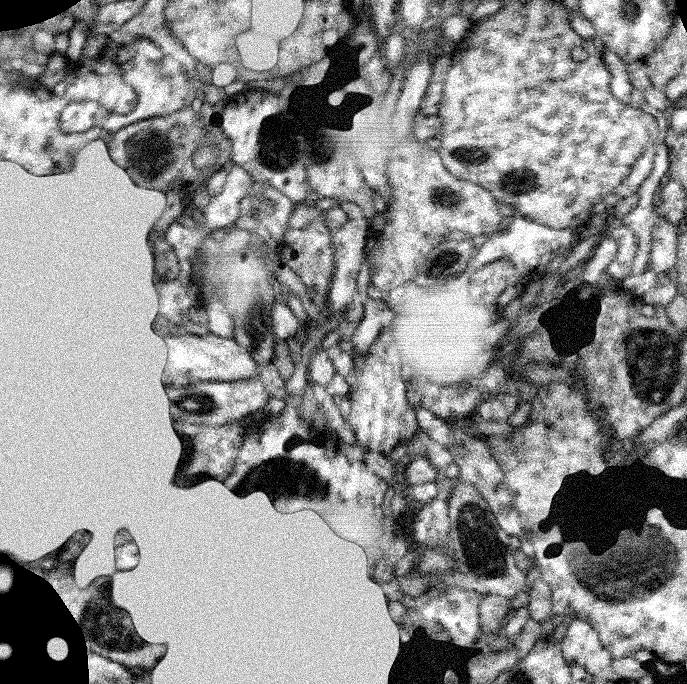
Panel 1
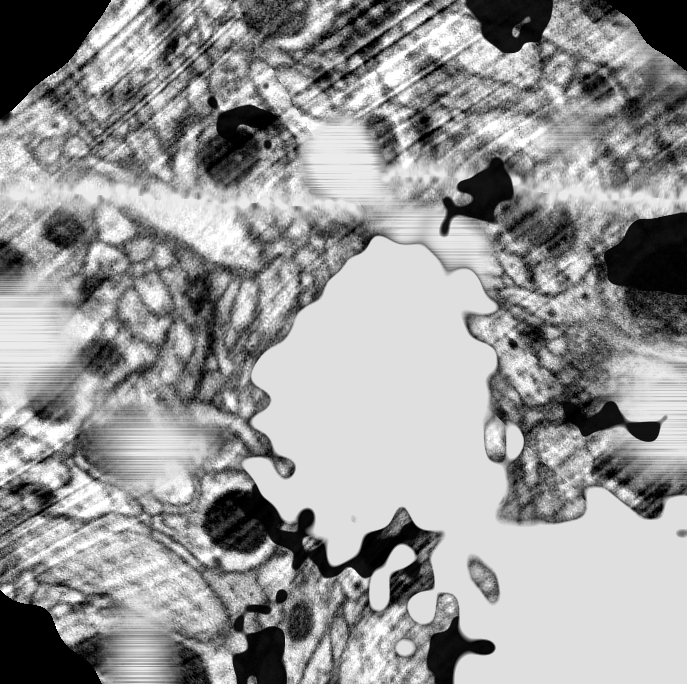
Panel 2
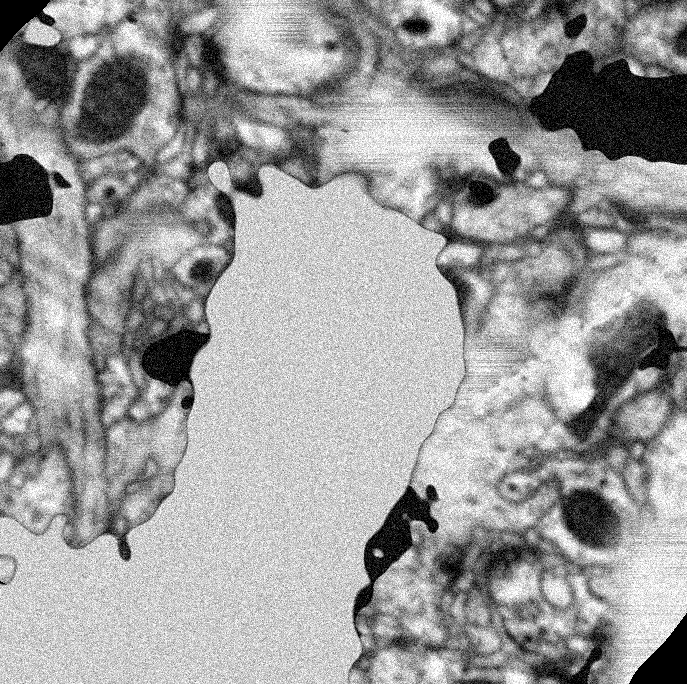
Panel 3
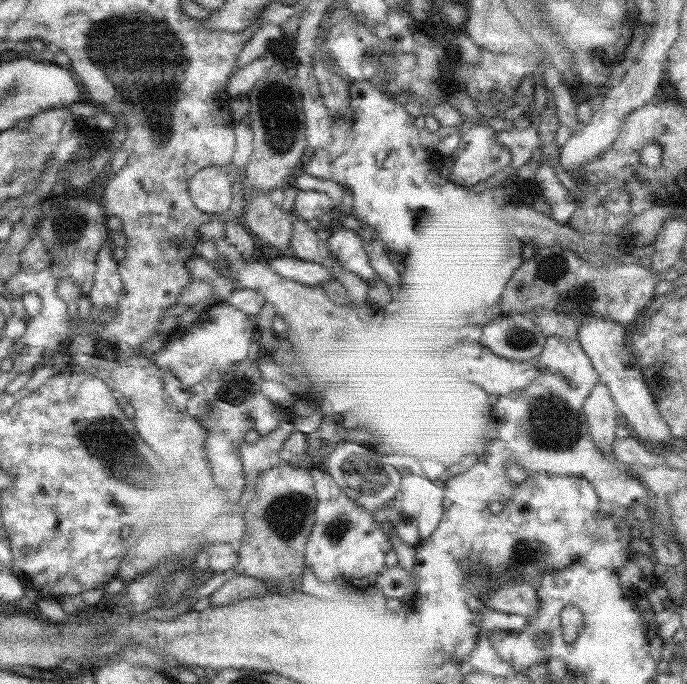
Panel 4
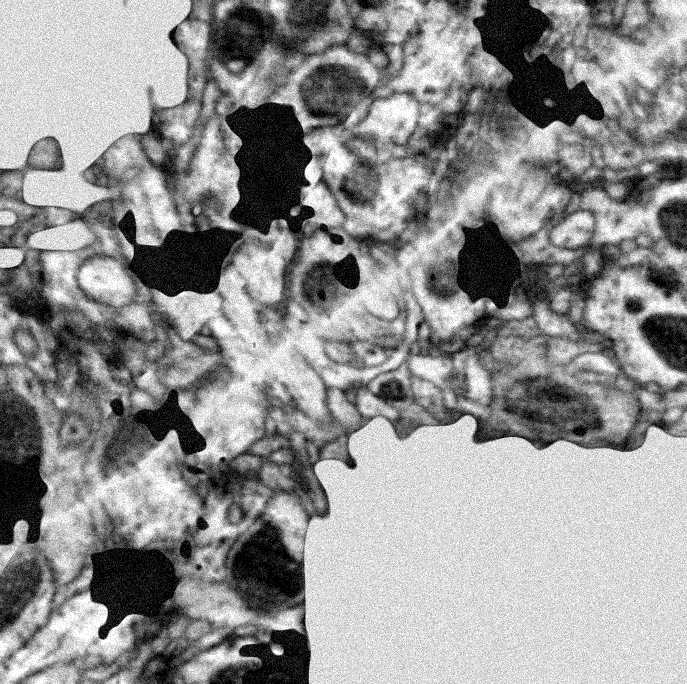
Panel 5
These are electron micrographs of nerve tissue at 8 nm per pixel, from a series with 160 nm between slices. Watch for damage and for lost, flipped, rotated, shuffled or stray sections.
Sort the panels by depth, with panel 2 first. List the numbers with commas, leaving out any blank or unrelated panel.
2, 1, 4, 3, 5

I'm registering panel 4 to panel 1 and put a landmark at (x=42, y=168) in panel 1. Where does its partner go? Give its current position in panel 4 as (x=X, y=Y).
(x=587, y=593)

